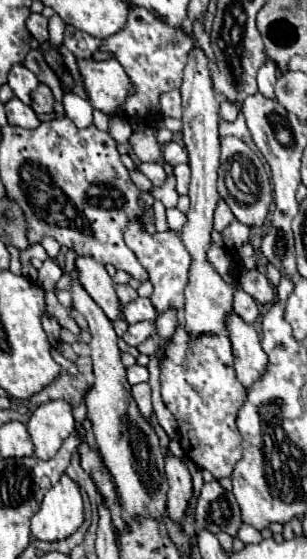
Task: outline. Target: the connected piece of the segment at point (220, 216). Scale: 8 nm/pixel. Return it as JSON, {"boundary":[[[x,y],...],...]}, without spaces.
{"boundary":[[[219,201],[219,205],[217,205],[217,211],[215,211],[215,231],[223,231],[225,227],[229,227],[231,225],[231,221],[233,221],[235,217],[231,215],[231,211],[227,211],[227,203],[223,203],[223,201]]]}

